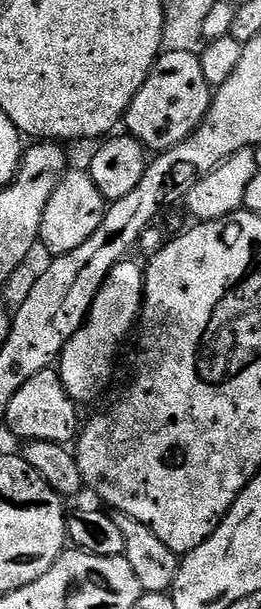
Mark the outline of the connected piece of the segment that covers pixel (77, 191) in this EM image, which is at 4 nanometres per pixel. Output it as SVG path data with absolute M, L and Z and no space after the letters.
M68 170L63 180L53 189L53 197L49 197L49 205L45 205L45 213L39 230L39 243L54 257L73 253L73 249L81 249L93 233L97 233L97 225L107 216L108 200L103 198L101 189L93 185L93 177L86 170Z

